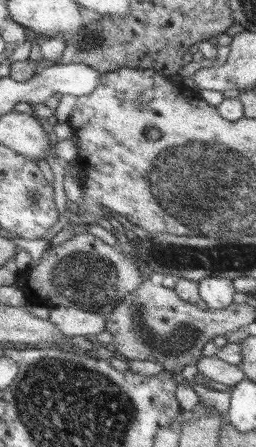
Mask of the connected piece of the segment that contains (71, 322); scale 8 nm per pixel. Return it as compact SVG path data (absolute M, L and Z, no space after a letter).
M50 308L49 321L63 337L98 335L105 331L107 317L79 308Z

